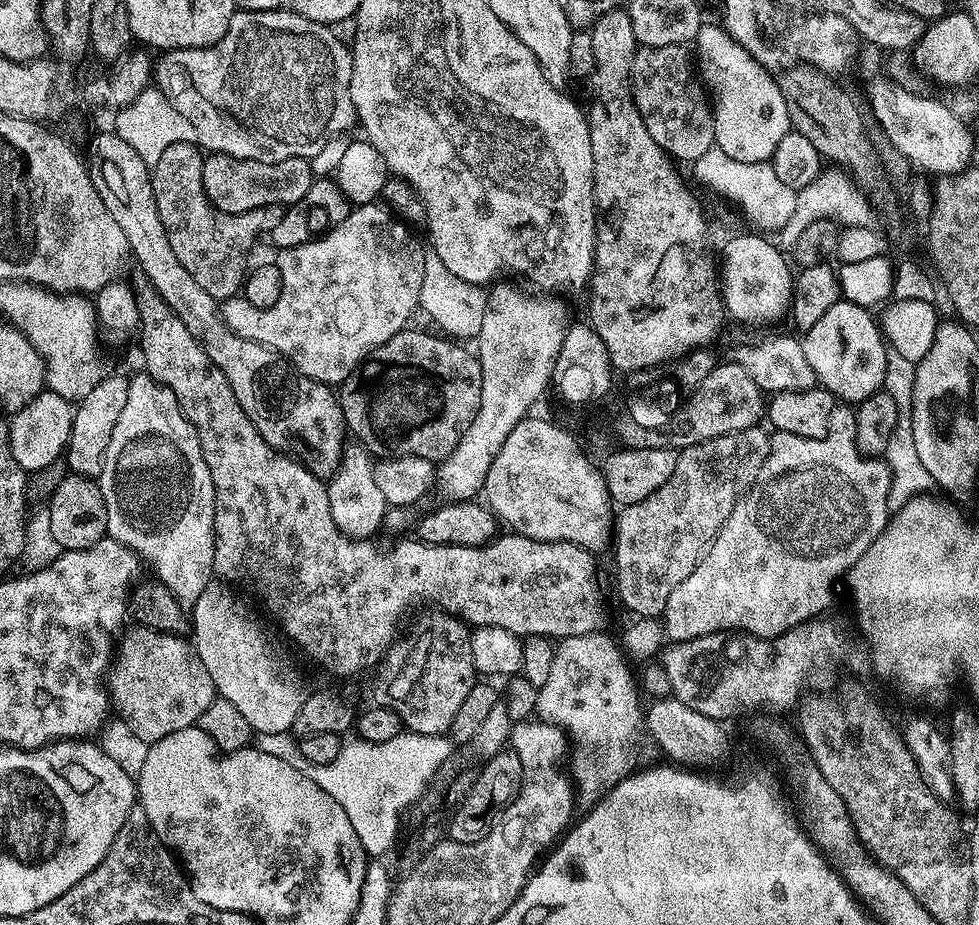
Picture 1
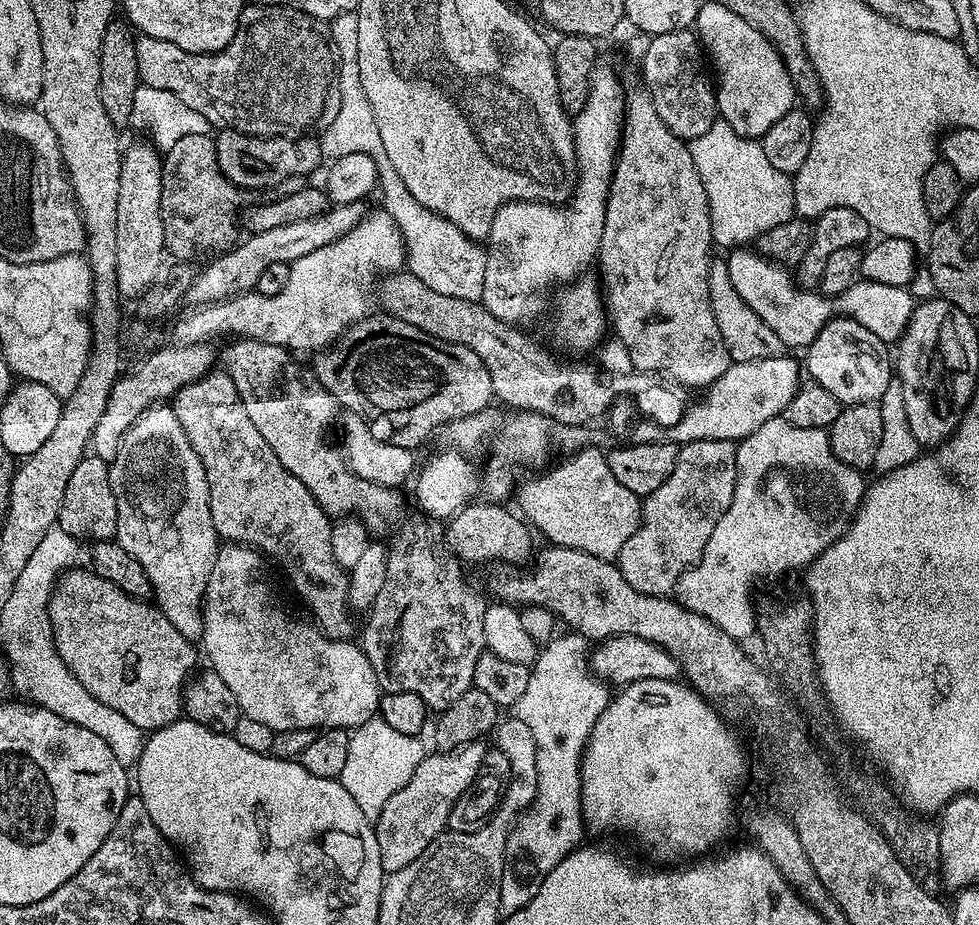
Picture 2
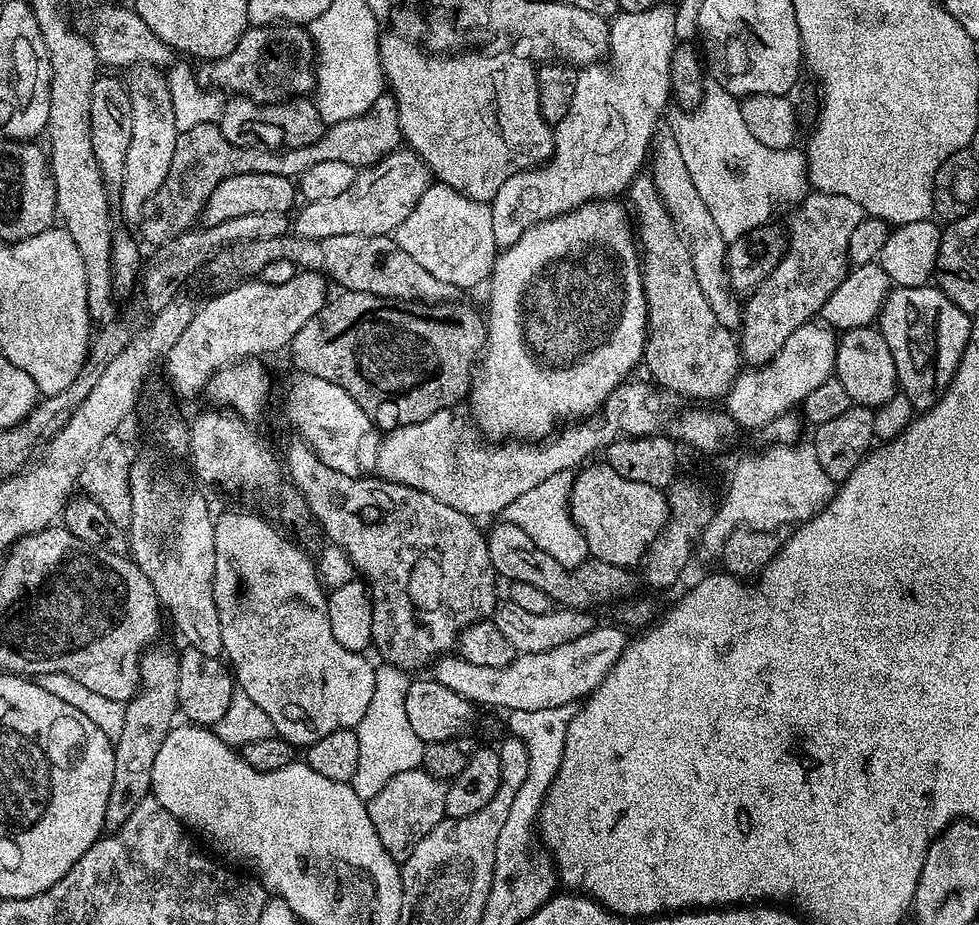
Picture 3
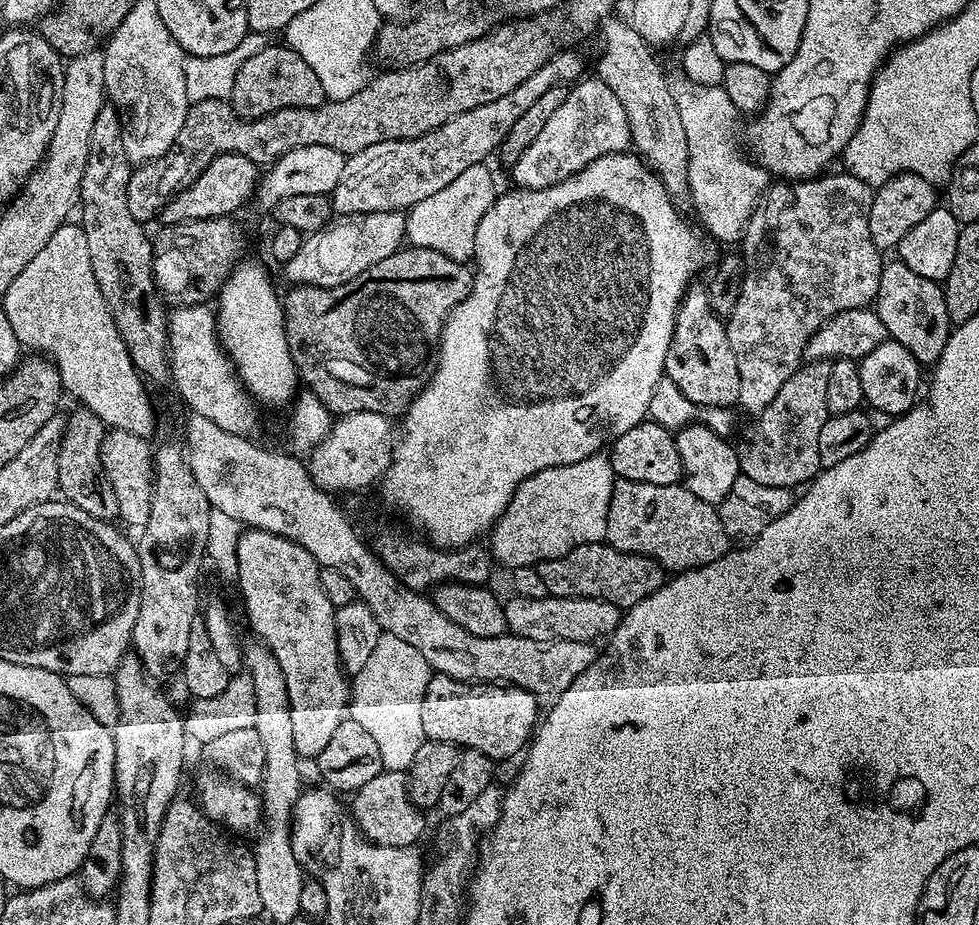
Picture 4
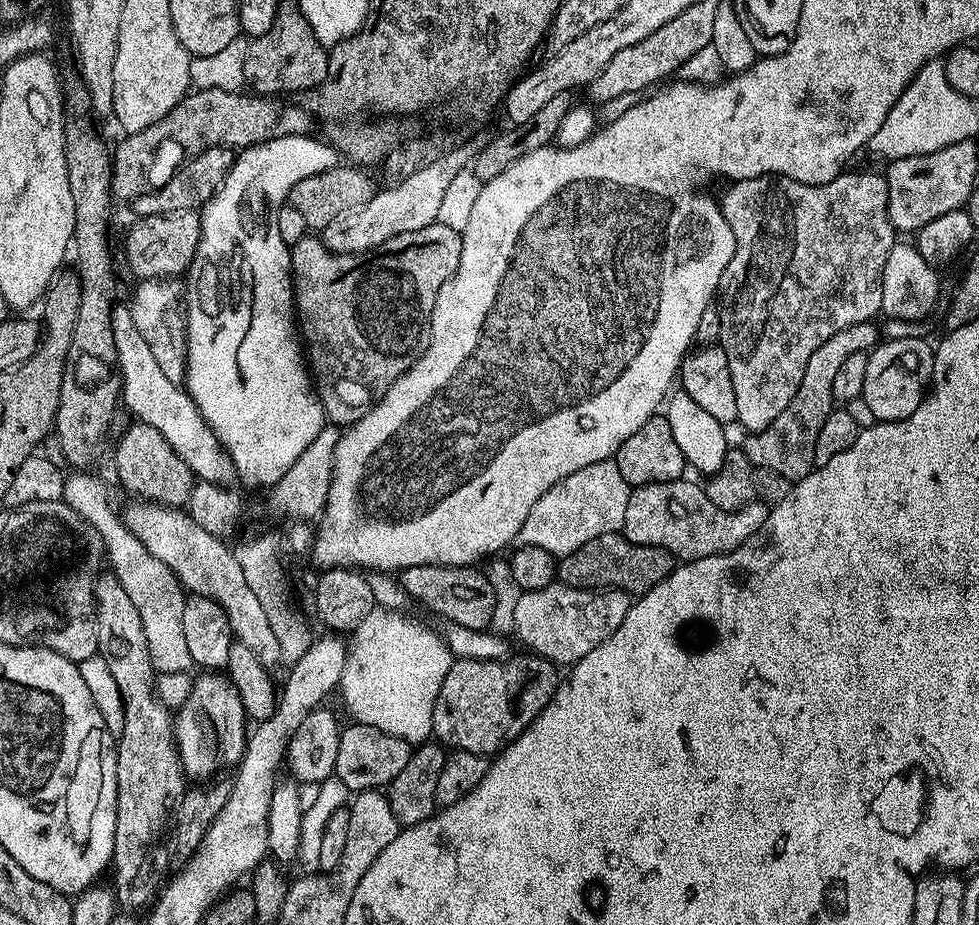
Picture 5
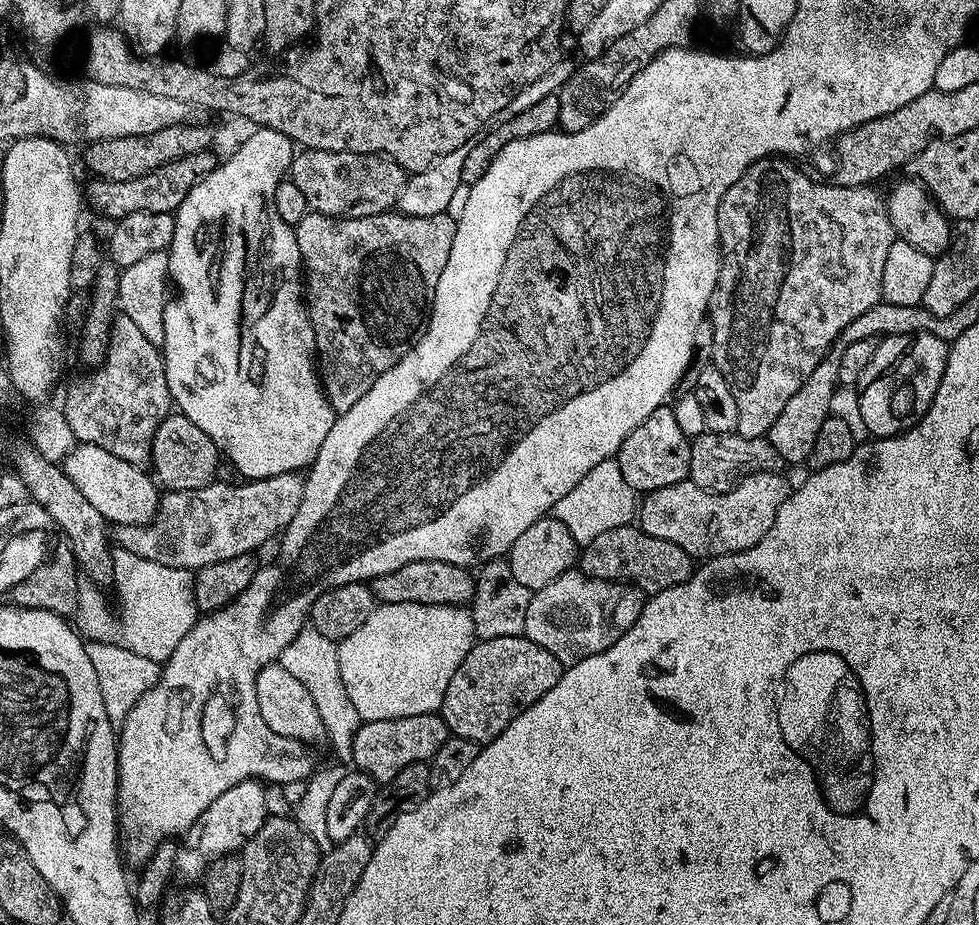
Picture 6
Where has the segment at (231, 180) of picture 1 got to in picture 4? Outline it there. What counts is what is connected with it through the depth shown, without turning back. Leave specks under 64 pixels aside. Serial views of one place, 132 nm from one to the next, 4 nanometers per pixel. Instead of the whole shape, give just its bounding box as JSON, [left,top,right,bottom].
[230,42,325,120]

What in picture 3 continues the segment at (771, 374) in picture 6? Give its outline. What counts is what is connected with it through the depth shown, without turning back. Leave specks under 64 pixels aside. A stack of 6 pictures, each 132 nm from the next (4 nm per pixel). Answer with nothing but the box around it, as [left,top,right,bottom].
[738,191,866,366]

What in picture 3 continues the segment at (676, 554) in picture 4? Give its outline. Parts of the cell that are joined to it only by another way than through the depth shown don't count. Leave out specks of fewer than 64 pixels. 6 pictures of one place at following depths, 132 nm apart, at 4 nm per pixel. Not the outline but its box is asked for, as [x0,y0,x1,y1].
[569,462,668,568]

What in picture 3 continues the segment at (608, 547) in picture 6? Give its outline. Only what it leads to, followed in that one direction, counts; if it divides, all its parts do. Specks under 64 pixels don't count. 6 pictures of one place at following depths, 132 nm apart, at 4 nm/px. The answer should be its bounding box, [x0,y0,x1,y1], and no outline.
[486,522,638,610]

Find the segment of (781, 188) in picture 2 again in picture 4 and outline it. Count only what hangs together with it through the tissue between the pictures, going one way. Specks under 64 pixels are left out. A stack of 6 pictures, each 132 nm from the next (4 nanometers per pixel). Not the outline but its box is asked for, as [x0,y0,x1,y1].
[668,74,770,244]

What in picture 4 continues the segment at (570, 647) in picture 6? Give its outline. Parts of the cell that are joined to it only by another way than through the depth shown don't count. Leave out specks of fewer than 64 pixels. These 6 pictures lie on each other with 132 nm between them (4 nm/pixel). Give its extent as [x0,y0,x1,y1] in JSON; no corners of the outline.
[503,595,621,644]

